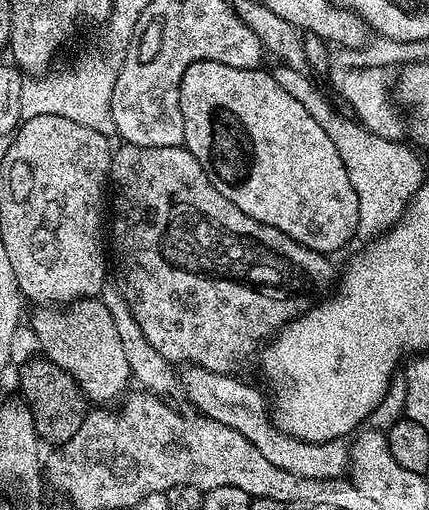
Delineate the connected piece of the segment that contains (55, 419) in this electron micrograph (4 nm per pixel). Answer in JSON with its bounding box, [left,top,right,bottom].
[20,359,87,447]

